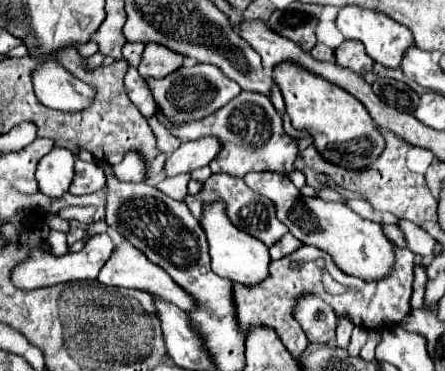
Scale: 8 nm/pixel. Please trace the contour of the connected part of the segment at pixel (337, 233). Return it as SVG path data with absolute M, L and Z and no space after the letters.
M248 172L244 182L258 194L270 198L276 206L278 220L288 226L290 234L294 234L302 244L312 244L332 254L334 262L346 274L356 274L360 278L384 278L392 268L394 254L392 242L382 232L382 226L370 220L360 218L354 210L350 210L342 202L326 202L318 196L304 196L288 178L272 172Z

